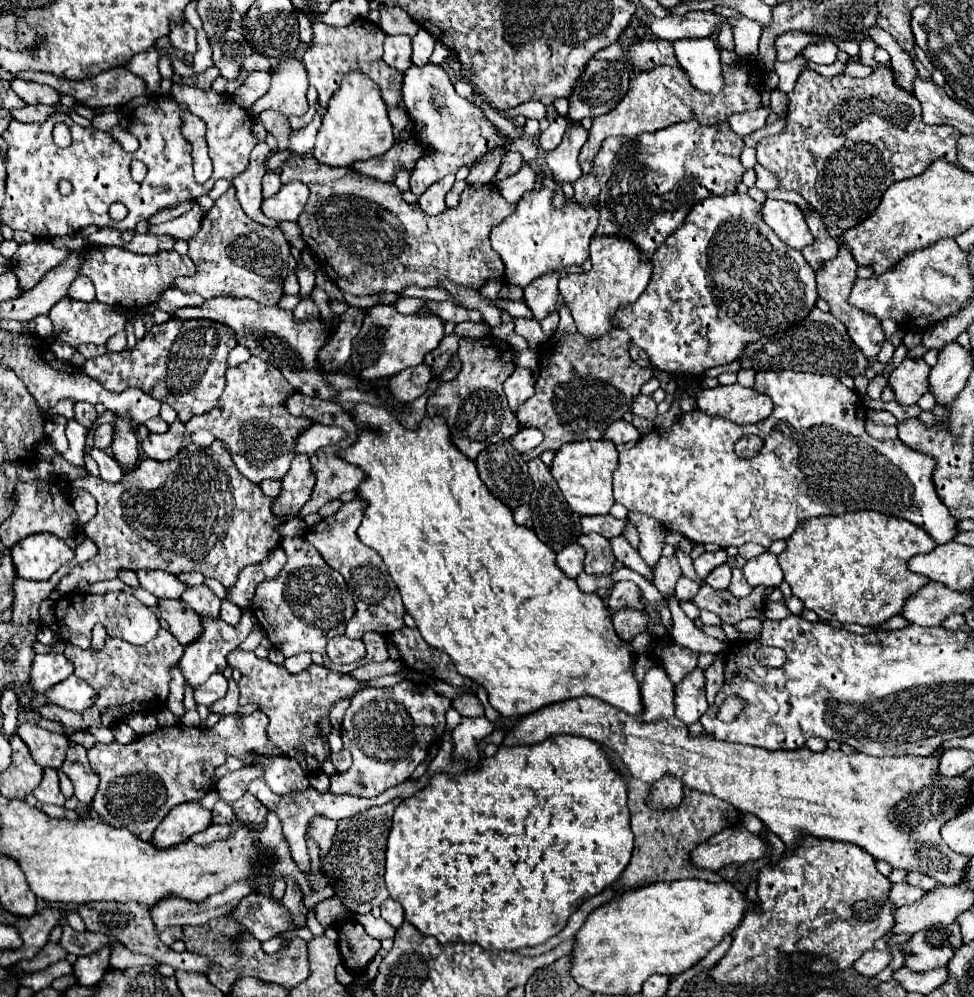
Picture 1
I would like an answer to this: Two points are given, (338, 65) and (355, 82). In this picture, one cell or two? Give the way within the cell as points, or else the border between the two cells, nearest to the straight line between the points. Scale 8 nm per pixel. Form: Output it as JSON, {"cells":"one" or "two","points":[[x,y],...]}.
{"cells":"two","points":[[323,116],[326,114],[332,95],[340,88],[343,78],[352,71],[362,72],[370,77],[374,83],[377,83],[382,99],[387,106]]}

